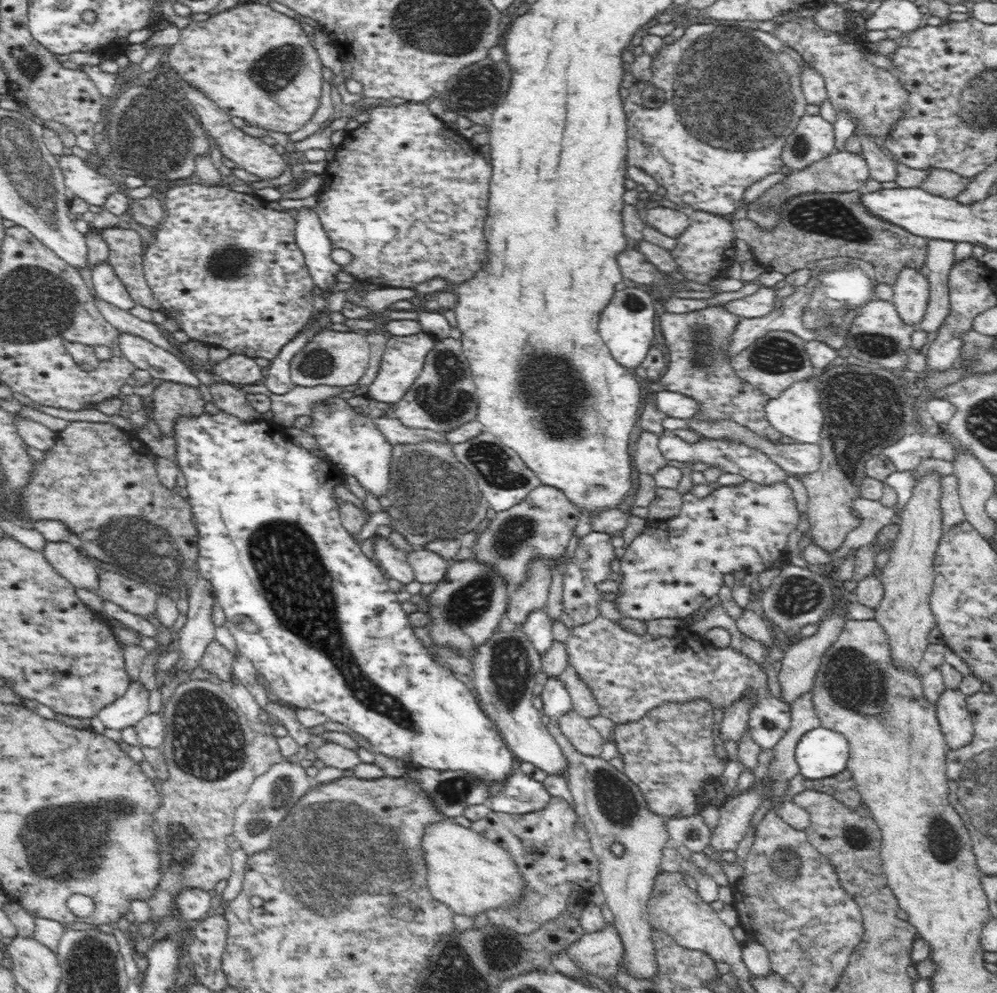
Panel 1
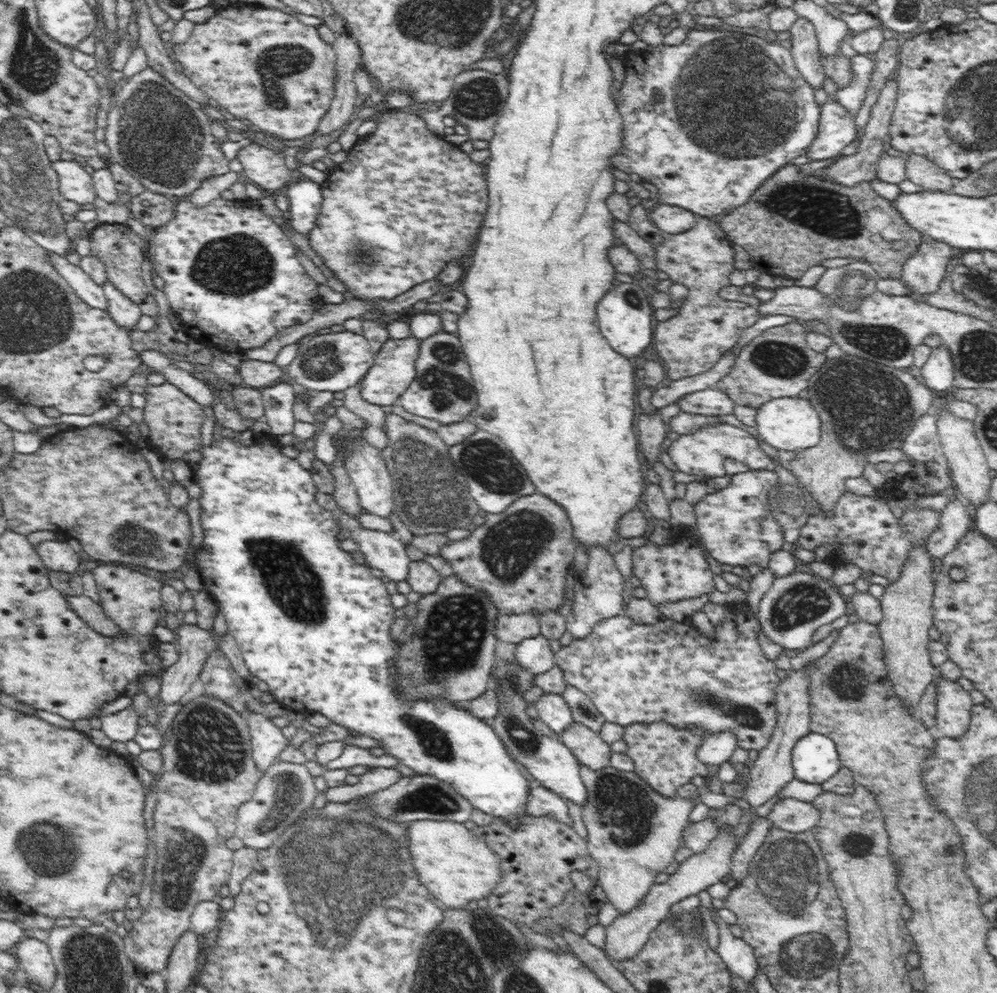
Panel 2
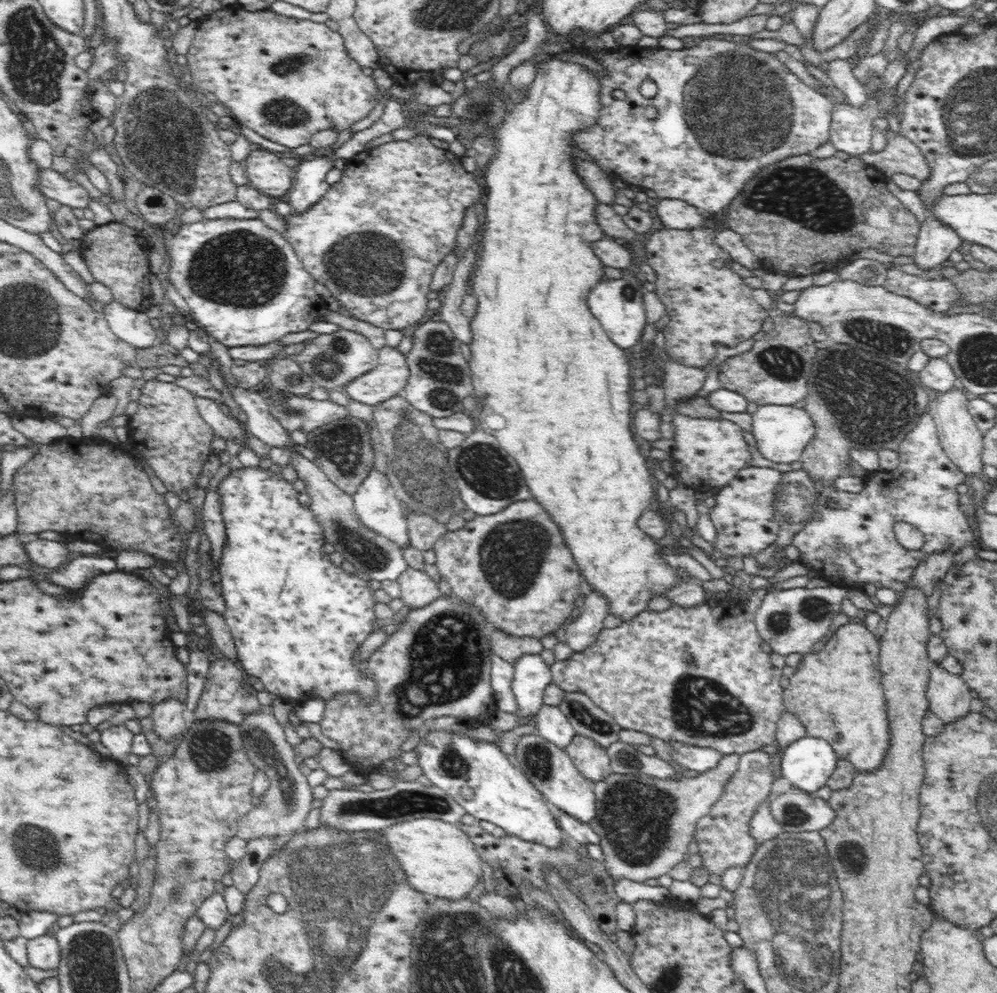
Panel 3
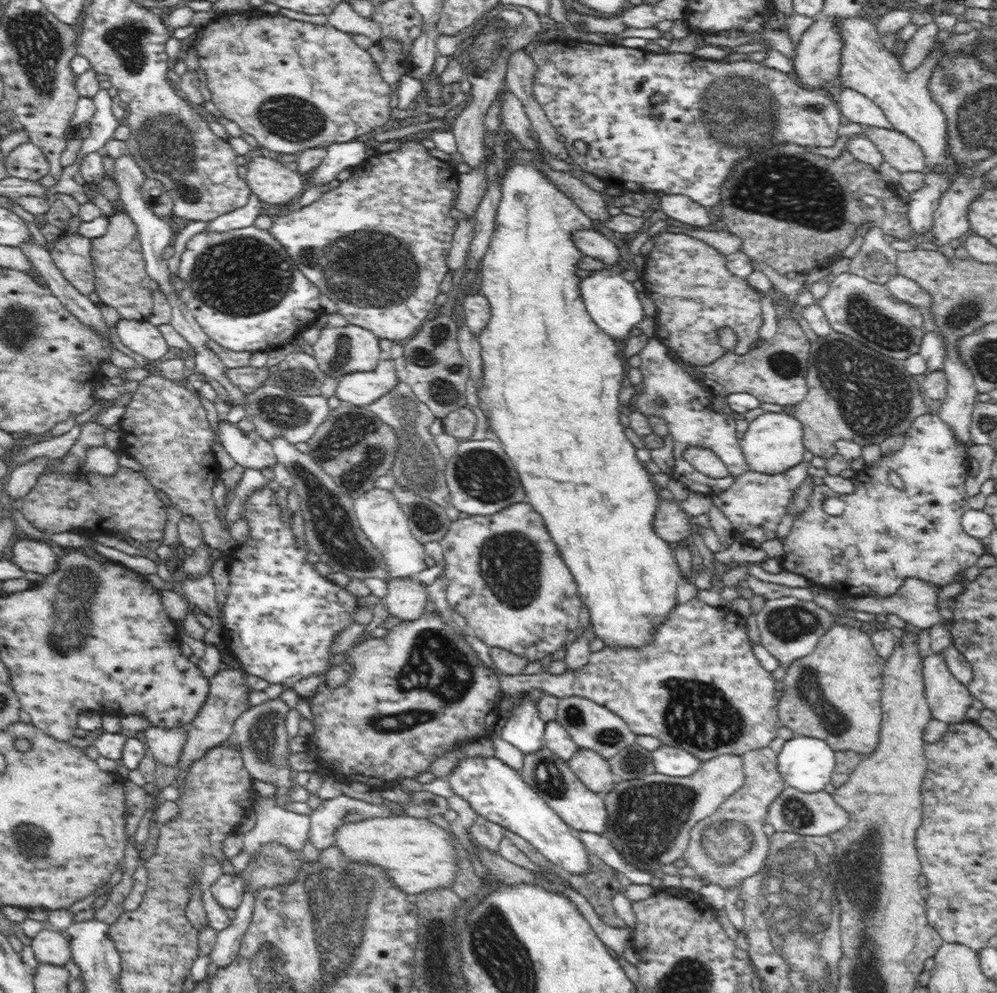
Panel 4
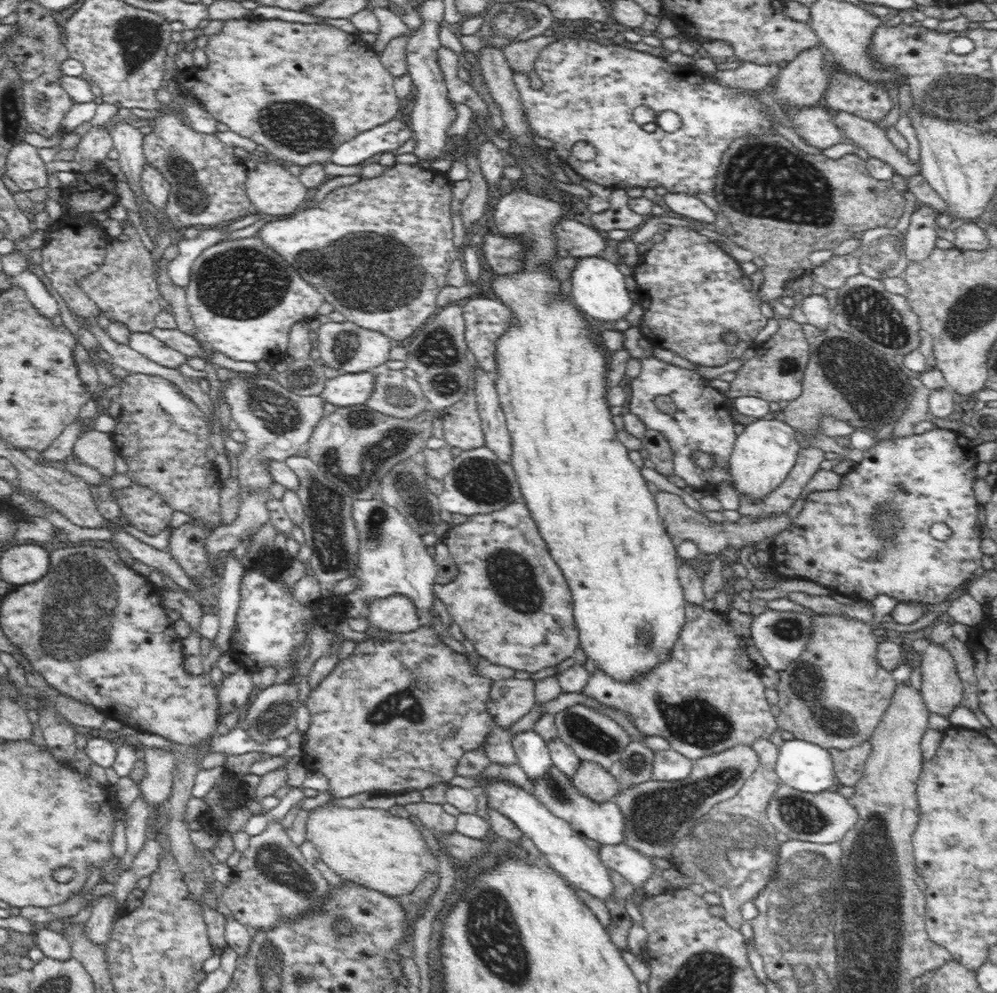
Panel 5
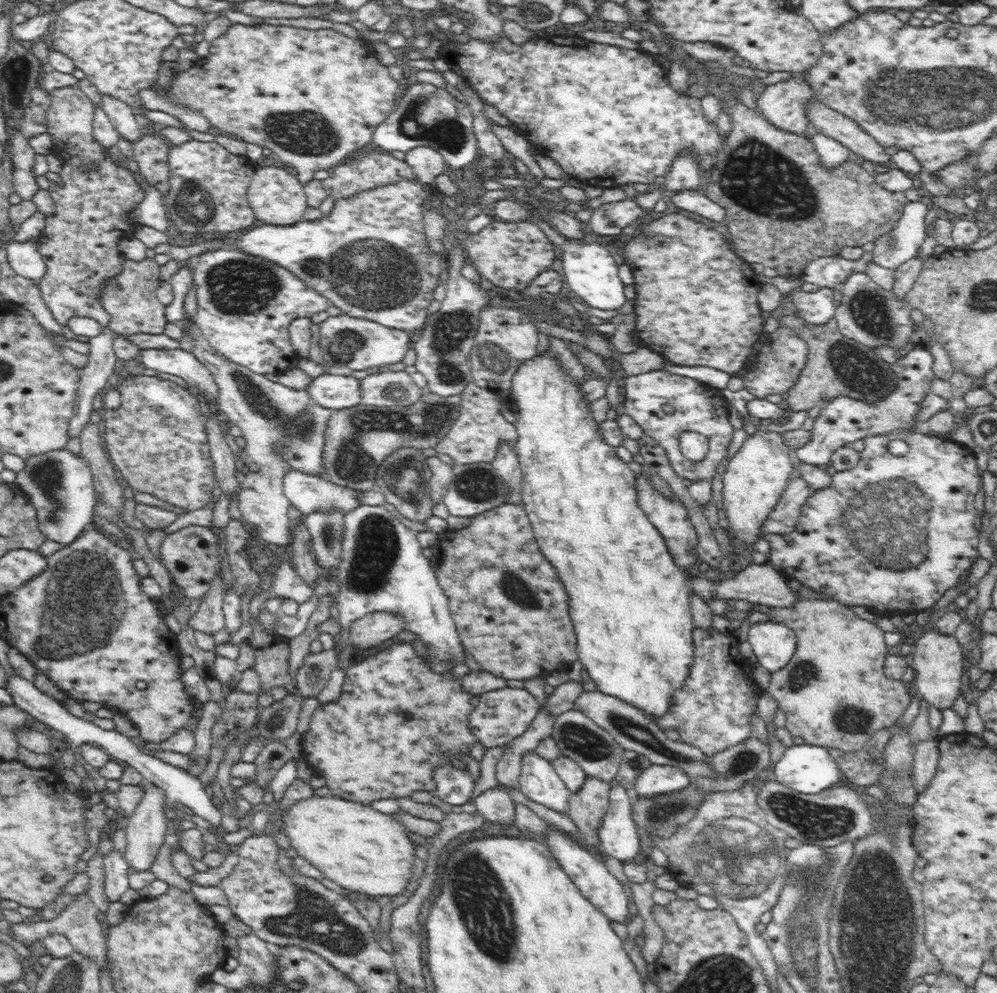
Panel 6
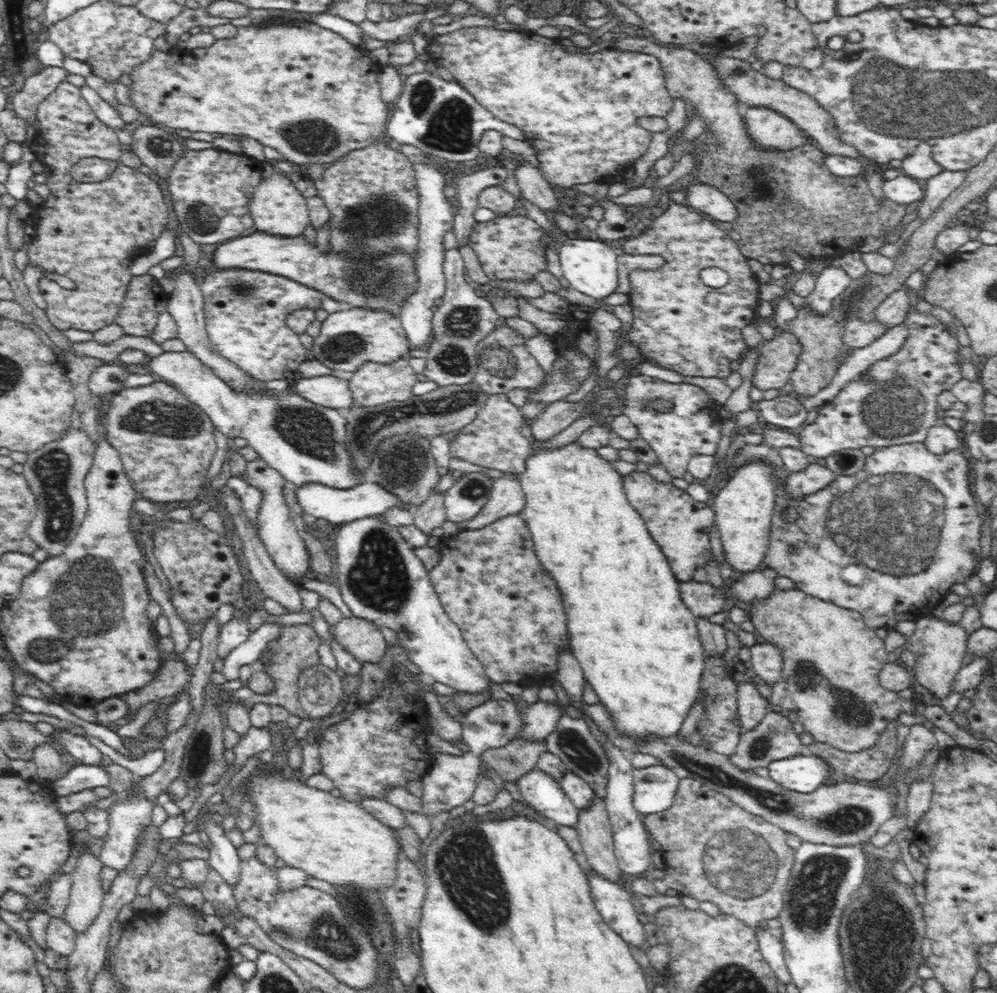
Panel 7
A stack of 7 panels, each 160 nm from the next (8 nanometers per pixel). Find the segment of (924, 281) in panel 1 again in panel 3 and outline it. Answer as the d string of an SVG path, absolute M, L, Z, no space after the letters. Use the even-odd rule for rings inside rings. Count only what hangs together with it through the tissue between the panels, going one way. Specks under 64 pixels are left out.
M927 213L921 223L918 240L915 240L913 263L922 270L936 268L946 262L962 242L956 231L940 222L934 215Z

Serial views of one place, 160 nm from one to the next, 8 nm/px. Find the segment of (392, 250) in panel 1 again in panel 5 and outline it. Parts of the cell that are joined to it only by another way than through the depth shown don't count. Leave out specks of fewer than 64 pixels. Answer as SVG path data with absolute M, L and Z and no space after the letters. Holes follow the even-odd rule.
M395 162L393 166L388 167L380 176L365 179L361 178L352 185L338 187L329 192L322 201L313 205L311 208L299 210L296 214L291 214L287 218L282 218L282 220L267 222L258 232L257 236L268 245L268 247L278 252L286 262L289 262L305 281L308 281L308 283L316 287L318 292L322 293L324 300L329 301L335 310L344 314L348 321L362 328L381 332L384 336L391 338L391 340L396 340L398 343L403 344L405 338L409 336L412 337L415 332L438 311L438 307L436 306L437 294L447 285L446 273L450 268L450 264L452 264L452 262L456 260L456 256L458 256L458 250L453 244L452 214L450 213L452 186L453 182L448 178L447 174L439 169L428 171L413 164ZM370 232L394 236L396 240L400 240L400 244L398 244L394 238L378 236L378 234L370 234Z

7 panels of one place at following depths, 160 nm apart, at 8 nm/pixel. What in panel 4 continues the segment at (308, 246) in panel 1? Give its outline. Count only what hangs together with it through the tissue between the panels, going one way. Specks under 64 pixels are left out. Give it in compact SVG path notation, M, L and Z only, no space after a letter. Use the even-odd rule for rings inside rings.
M358 140L350 142L332 143L327 147L324 160L308 175L311 186L320 186L332 182L337 174L348 167L356 167L369 155L366 151L366 142Z

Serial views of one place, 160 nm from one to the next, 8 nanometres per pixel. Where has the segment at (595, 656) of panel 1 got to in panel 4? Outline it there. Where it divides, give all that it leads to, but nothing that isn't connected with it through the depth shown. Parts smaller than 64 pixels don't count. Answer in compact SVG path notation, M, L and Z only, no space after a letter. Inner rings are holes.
M696 596L686 603L676 604L668 613L668 616L662 621L662 624L659 624L655 628L652 640L648 644L642 645L640 648L624 649L618 647L614 649L614 647L605 645L602 650L591 652L588 662L582 668L576 669L575 671L566 669L562 674L552 674L547 670L538 674L520 673L514 676L504 675L502 673L498 674L498 672L494 673L496 677L498 677L498 681L500 681L500 690L502 690L502 693L510 693L514 696L520 691L532 691L533 689L537 689L543 690L548 695L556 696L558 699L571 696L588 698L596 704L606 707L617 716L620 716L636 735L654 736L654 738L658 738L663 745L682 748L690 752L690 754L697 756L701 761L707 761L720 755L743 755L748 751L766 748L768 744L777 737L778 730L782 727L777 710L779 701L774 697L774 692L776 692L774 677L772 677L771 672L765 670L764 667L760 665L760 661L756 659L752 651L752 644L750 636L748 635L748 630L746 629L745 618L728 608L712 607L698 600Z

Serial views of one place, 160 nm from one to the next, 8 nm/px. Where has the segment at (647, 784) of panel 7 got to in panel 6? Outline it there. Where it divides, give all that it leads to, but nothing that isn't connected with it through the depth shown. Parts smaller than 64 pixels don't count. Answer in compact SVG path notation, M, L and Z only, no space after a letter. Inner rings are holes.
M652 763L637 777L633 788L638 797L660 796L685 789L691 779L678 767Z

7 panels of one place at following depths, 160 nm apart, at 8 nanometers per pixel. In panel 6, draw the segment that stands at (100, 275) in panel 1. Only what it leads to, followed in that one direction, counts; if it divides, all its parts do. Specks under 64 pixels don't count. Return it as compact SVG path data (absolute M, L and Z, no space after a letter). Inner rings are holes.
M142 349L140 360L146 368L180 376L192 392L202 393L204 397L217 402L218 385L213 374L192 354L183 349Z

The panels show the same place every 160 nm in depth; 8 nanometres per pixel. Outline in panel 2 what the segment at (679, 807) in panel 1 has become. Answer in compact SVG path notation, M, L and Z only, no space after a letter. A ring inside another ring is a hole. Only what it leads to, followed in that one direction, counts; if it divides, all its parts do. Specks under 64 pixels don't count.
M632 723L625 727L623 740L627 744L626 756L634 762L634 773L644 779L658 794L674 798L676 790L688 784L694 776L706 777L709 767L696 757L698 746L707 733L702 728L676 728L668 723Z

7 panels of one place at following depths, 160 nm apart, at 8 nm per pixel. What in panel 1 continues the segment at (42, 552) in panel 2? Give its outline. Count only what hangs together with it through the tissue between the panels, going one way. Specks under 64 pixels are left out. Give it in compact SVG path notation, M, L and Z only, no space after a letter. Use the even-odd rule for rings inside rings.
M47 542L43 555L49 564L75 588L95 591L99 588L99 575L95 565L80 548L68 542Z

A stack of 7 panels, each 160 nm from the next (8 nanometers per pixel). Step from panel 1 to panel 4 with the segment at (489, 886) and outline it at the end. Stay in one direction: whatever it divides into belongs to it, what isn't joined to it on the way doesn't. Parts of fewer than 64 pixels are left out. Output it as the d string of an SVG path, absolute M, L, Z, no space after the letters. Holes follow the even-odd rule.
M404 815L386 816L386 818L366 818L360 822L340 824L336 828L336 840L333 844L352 861L364 865L382 867L388 878L398 885L398 889L407 895L432 892L438 888L448 888L458 874L458 853L452 843L452 837L446 829L432 823L428 818L412 818Z

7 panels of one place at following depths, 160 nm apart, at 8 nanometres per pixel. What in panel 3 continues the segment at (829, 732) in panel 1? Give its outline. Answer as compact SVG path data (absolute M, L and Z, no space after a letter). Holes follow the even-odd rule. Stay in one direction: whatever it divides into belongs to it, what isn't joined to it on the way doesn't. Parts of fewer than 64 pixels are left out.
M807 735L784 748L780 772L794 787L811 793L827 784L837 760L826 739Z

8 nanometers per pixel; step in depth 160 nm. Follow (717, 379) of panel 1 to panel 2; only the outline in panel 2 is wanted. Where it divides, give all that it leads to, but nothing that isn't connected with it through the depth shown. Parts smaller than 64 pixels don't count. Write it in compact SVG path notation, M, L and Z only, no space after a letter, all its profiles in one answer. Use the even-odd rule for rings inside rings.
M697 215L694 228L676 235L664 233L663 243L652 245L656 253L656 270L666 272L672 282L684 284L688 288L688 294L678 308L678 314L670 317L667 321L660 321L659 324L656 324L653 335L652 346L655 348L655 355L664 364L666 378L670 378L672 381L696 376L696 374L710 370L718 362L718 359L740 340L742 331L745 328L750 328L760 318L757 308L754 305L748 305L745 300L728 301L718 296L718 291L723 286L731 285L728 276L735 265L735 251L720 225L712 220L715 218Z

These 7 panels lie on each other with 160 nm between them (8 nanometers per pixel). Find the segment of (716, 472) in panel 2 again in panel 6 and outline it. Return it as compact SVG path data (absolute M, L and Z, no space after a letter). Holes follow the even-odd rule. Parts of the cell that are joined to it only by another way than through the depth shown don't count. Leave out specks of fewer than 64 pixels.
M664 369L652 370L624 378L623 404L624 412L641 426L643 433L663 447L678 477L692 482L700 480L712 482L718 465L727 456L735 432L728 418L729 403L723 399L720 389L695 379L670 374ZM684 432L696 432L706 436L709 441L706 460L691 463L681 454L679 437Z

